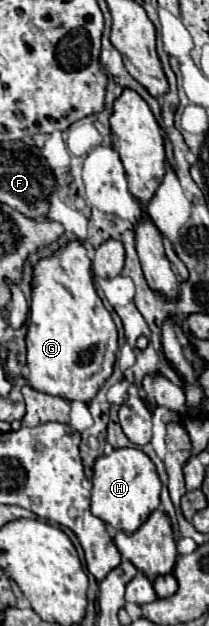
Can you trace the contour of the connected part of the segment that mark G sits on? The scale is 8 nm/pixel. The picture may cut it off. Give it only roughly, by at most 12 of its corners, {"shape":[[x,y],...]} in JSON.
{"shape":[[79,240],[35,266],[29,386],[91,402],[117,330]]}

